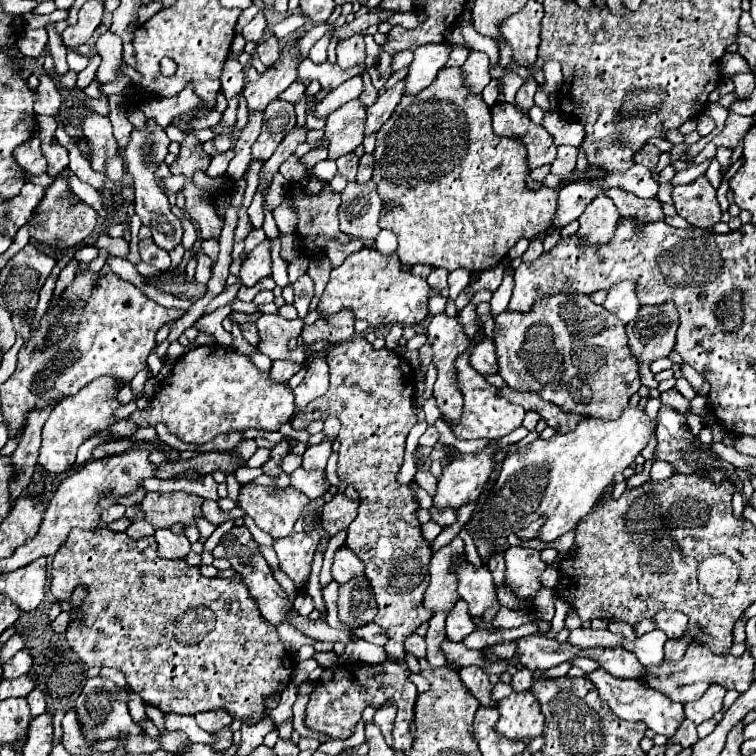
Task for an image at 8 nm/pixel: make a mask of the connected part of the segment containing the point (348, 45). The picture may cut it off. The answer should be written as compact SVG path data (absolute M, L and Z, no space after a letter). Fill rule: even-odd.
M354 34L348 40L342 40L336 46L336 54L338 54L338 66L342 70L354 68L360 62L366 60L366 52L364 52L364 42L362 42L362 34Z

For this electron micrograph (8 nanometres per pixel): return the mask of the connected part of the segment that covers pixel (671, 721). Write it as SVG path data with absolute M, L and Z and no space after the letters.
M596 668L594 672L586 674L586 678L590 678L590 682L594 682L594 686L600 692L600 698L604 702L608 702L608 706L612 708L612 712L618 718L624 718L630 722L642 720L656 734L664 734L668 738L676 732L680 722L684 720L684 706L682 704L670 702L670 698L666 698L666 694L658 694L658 690L650 690L650 686L642 686L642 682L638 682L638 680L614 678L612 674L606 674L606 670L602 670L602 668Z

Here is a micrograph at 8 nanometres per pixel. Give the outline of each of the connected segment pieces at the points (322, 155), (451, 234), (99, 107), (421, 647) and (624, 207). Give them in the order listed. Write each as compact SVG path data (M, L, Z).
M318 146L318 148L314 148L314 150L310 150L306 156L302 156L302 162L308 166L308 170L316 164L316 162L320 162L320 160L326 160L326 148L322 148L322 146Z
M442 68L436 76L436 80L424 88L420 94L414 96L404 96L400 104L394 108L392 116L388 122L376 132L376 148L374 148L374 174L372 180L378 186L378 194L384 202L384 210L380 214L380 228L392 230L398 238L398 258L402 260L404 266L414 266L414 264L426 264L432 268L446 268L448 272L454 272L458 268L464 268L472 274L480 274L484 270L490 270L498 266L506 256L508 250L520 240L528 238L532 240L534 236L546 232L550 226L550 220L554 218L556 212L556 200L558 200L558 188L548 188L542 186L538 190L530 190L526 186L526 176L530 174L528 162L526 162L526 146L518 142L516 138L502 138L496 136L492 130L492 118L490 118L490 106L482 100L482 96L472 96L468 88L464 86L464 80L460 76L460 68Z
M86 98L84 100L84 106L88 106L90 110L102 114L102 116L108 116L108 100L106 98L100 98L100 100L94 100L94 98Z
M412 634L412 636L406 640L404 648L406 648L408 654L414 654L418 660L420 660L420 658L426 658L426 642L424 642L424 638L418 636L418 634Z
M606 190L606 196L612 198L622 218L632 218L636 230L644 230L644 224L658 222L664 218L662 202L656 198L638 198L636 194L626 194L626 190Z

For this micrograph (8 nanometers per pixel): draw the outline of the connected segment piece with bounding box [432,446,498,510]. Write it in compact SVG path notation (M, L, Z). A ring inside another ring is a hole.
M484 448L476 454L462 454L460 458L452 460L436 482L436 494L432 496L436 510L458 510L464 504L478 500L492 468L494 468L494 454L498 448Z

